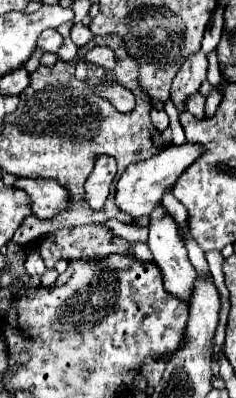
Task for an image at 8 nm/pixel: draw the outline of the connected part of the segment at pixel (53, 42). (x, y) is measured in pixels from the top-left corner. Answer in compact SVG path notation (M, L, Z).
M45 29L41 37L37 39L37 47L43 51L57 51L63 43L63 37L57 33L57 29Z

